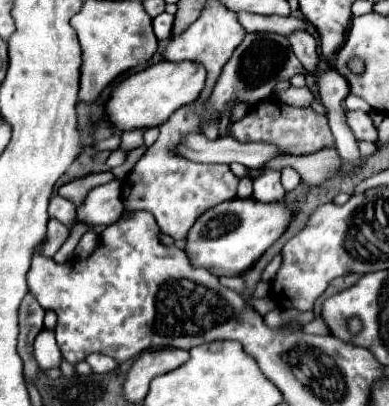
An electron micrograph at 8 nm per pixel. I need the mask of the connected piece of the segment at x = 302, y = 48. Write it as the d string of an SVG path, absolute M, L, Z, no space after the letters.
M298 31L298 33L290 33L286 37L290 41L290 47L294 49L296 57L302 61L302 65L306 65L306 69L316 69L318 63L318 53L316 53L316 39L306 33L306 31Z

